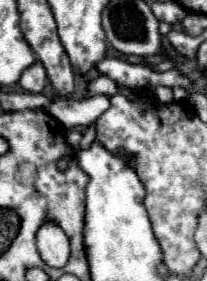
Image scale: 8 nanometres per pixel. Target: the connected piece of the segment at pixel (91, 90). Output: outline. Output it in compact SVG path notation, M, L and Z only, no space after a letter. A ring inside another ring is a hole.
M100 76L100 78L92 80L90 86L88 86L88 94L90 94L90 96L96 96L96 94L114 96L114 94L120 94L120 92L122 92L120 86L118 86L112 78L108 78L108 76Z

